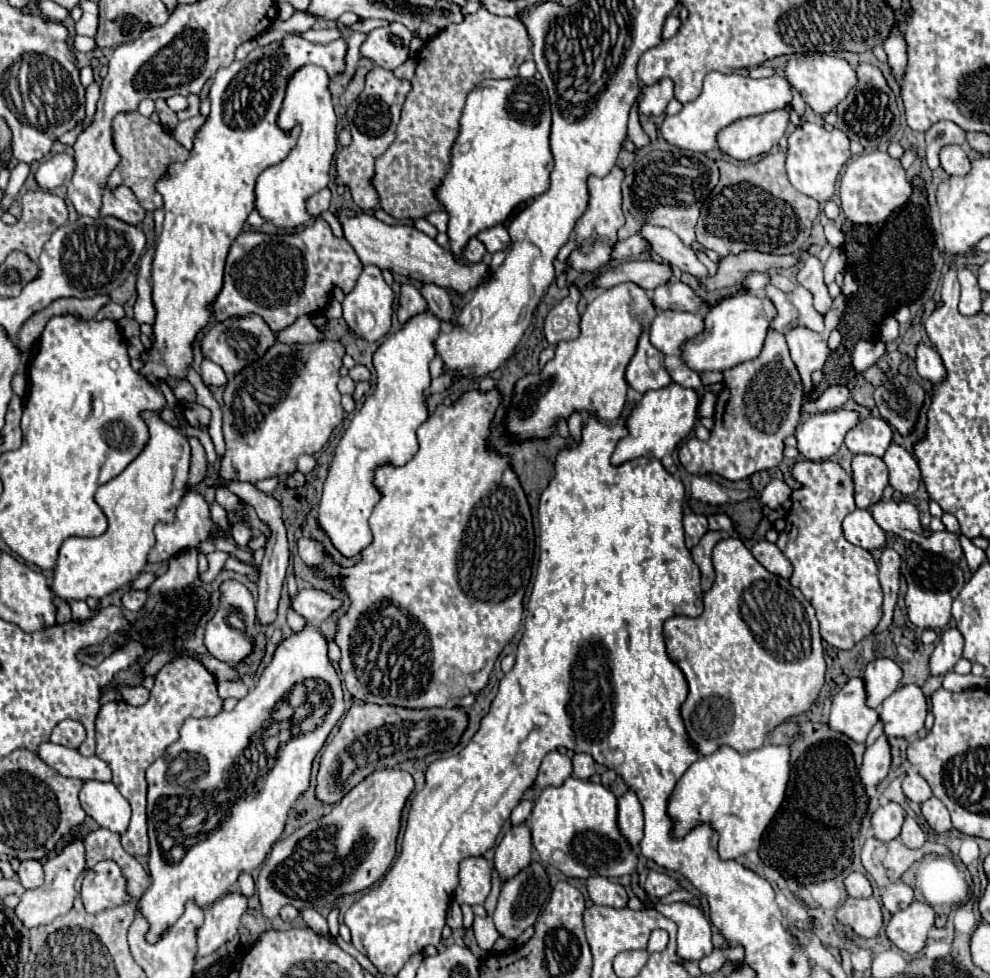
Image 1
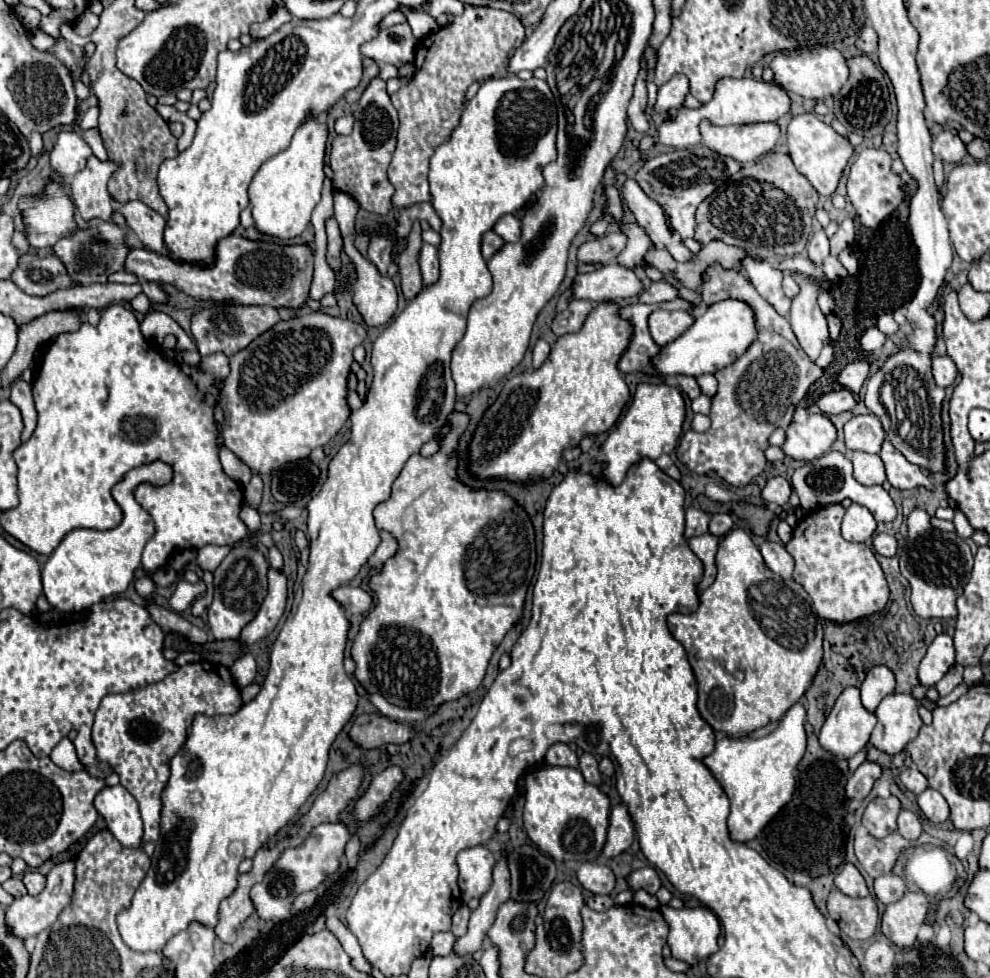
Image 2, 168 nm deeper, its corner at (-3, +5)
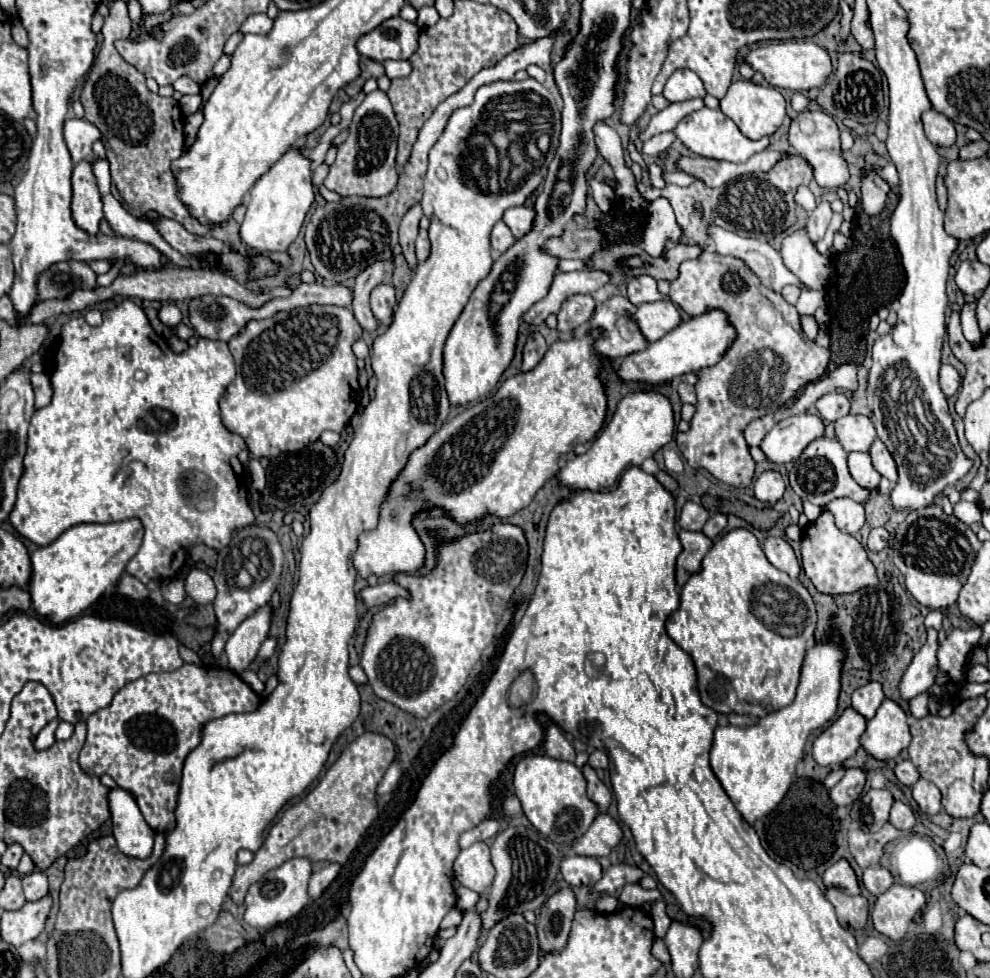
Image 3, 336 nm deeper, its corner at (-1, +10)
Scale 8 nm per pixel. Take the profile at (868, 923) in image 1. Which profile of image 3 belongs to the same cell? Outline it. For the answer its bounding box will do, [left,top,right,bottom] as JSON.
[826,887,868,929]

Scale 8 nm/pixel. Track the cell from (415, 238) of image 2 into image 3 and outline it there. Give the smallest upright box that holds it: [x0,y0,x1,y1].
[400,205,422,269]

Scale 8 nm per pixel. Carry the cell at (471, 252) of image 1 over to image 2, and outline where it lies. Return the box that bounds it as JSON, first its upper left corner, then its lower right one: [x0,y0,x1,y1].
[482,230,504,260]

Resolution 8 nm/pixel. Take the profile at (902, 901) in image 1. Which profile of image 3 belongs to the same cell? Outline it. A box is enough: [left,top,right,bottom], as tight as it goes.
[862,867,894,895]

